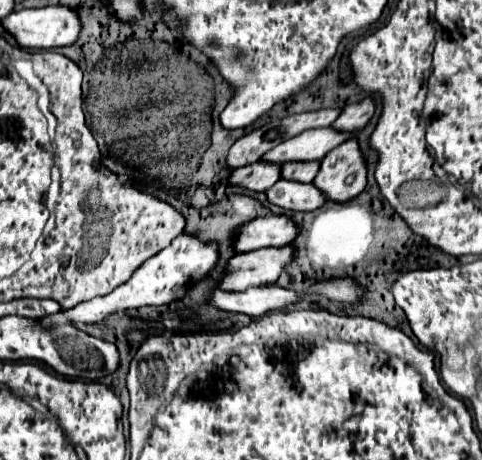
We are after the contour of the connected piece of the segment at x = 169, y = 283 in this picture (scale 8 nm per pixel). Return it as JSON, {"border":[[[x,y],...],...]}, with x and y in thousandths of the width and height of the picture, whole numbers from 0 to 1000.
{"border":[[[376,507],[346,541],[338,541],[334,550],[326,550],[322,559],[305,563],[297,572],[297,580],[288,580],[276,602],[247,620],[239,633],[230,633],[218,646],[197,646],[189,654],[164,659],[151,672],[135,672],[122,676],[114,685],[98,685],[85,693],[89,711],[106,711],[106,707],[135,707],[135,702],[156,702],[156,698],[172,698],[172,702],[201,702],[210,693],[218,693],[230,680],[247,680],[259,672],[276,672],[276,667],[301,667],[301,663],[342,663],[355,659],[363,650],[384,646],[384,624],[396,611],[421,607],[429,589],[438,589],[450,576],[450,533],[446,528],[417,528],[405,511],[396,507]]]}

